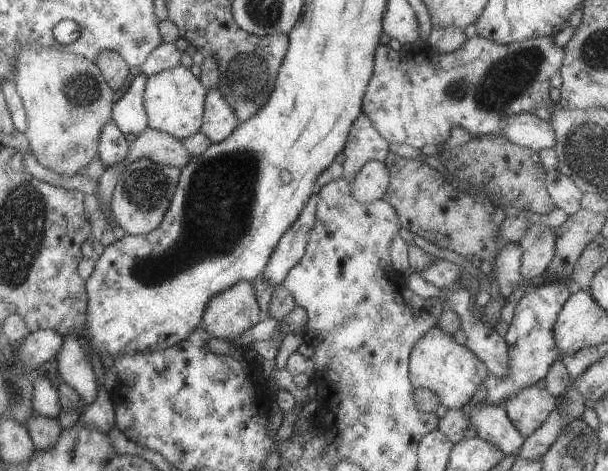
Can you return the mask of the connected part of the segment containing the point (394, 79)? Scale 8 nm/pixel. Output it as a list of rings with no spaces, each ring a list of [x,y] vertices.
[[[475,35],[447,54],[433,53],[426,46],[406,56],[379,43],[373,57],[373,74],[362,98],[362,112],[388,143],[405,143],[414,149],[422,149],[424,145],[444,145],[454,127],[461,127],[473,136],[500,135],[501,119],[509,114],[530,114],[539,107],[548,110],[554,105],[549,96],[549,79],[560,69],[564,52],[552,43],[553,37],[540,36],[498,45]]]

